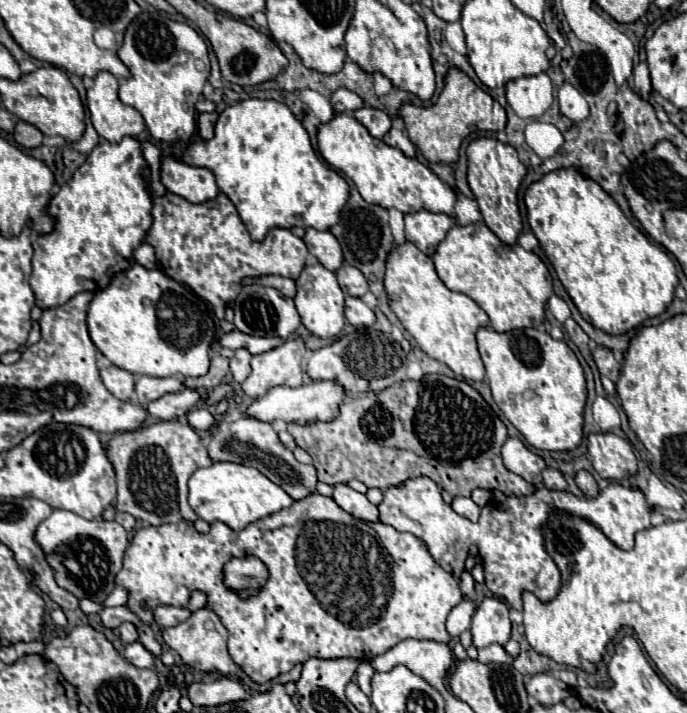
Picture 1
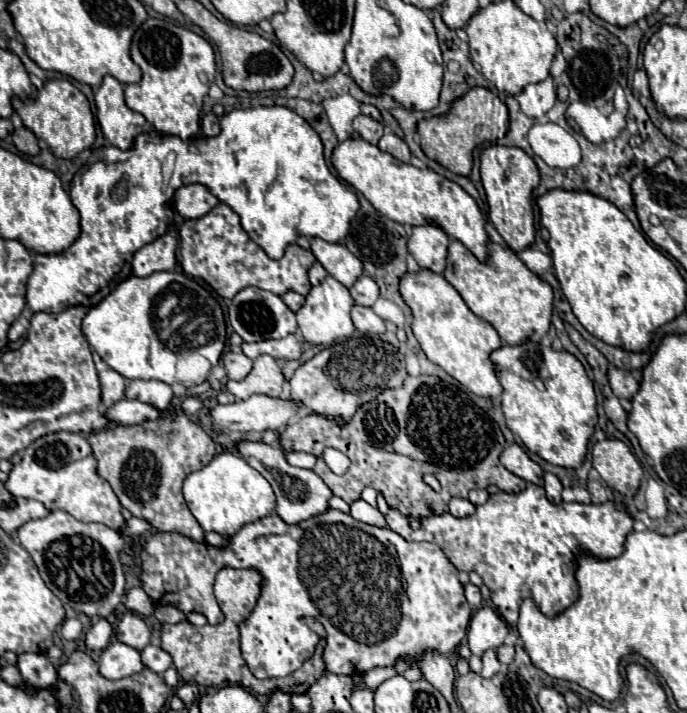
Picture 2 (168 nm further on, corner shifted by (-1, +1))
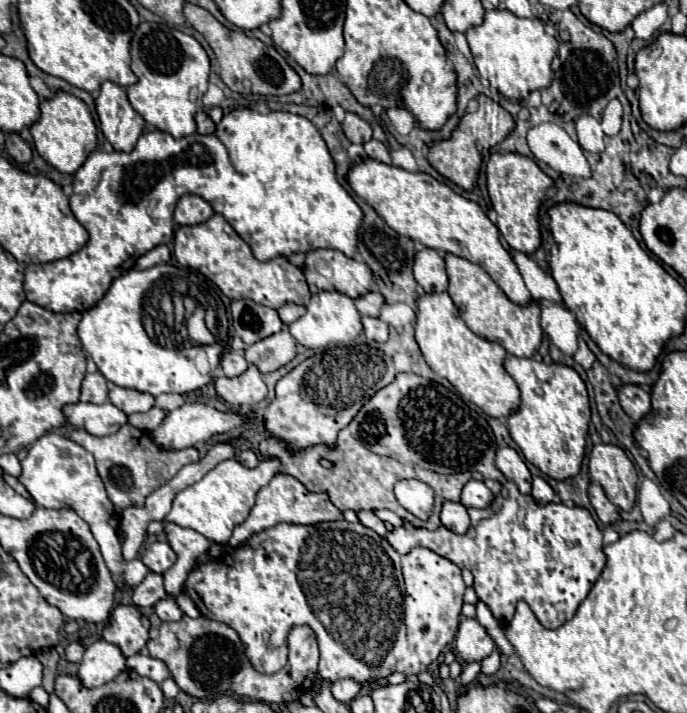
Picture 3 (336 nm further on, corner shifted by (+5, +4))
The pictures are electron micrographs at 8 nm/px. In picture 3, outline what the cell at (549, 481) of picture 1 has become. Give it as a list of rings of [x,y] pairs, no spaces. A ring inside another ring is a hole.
[[[534,477],[532,479],[532,497],[534,497],[534,501],[538,505],[546,505],[546,503],[552,501],[554,491],[552,491],[552,487],[542,477]]]

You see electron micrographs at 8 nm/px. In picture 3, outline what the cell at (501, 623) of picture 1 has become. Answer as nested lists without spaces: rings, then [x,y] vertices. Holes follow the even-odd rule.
[[[462,619],[456,635],[456,655],[462,663],[482,661],[494,651],[494,641],[486,635],[484,627],[476,619]]]

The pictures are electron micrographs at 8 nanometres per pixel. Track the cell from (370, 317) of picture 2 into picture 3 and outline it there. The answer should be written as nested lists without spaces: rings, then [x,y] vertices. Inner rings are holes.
[[[362,317],[364,325],[364,335],[376,343],[386,343],[388,341],[388,325],[380,319],[374,317]]]

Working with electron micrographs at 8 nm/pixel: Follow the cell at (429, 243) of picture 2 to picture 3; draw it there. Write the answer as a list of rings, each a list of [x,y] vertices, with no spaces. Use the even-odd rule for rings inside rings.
[[[422,249],[416,253],[414,277],[426,293],[438,293],[438,291],[448,289],[448,275],[446,275],[444,259],[438,251]]]

